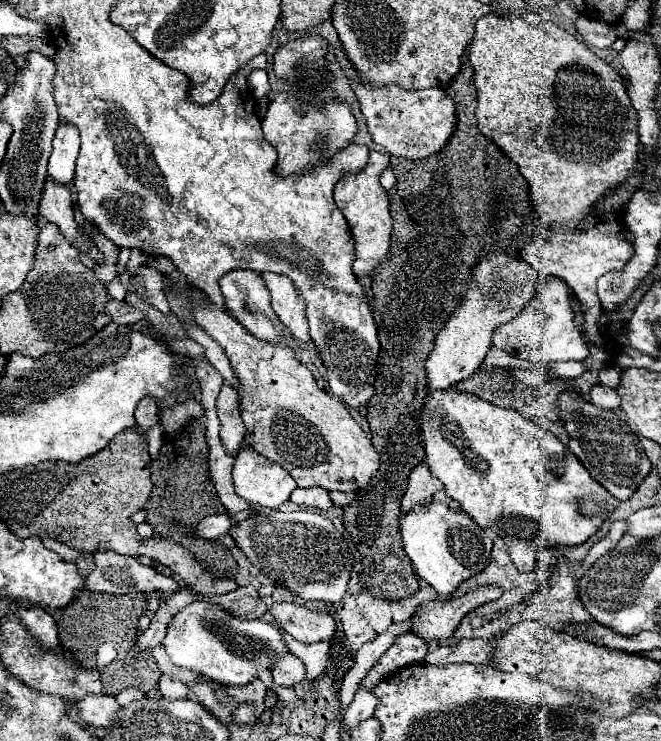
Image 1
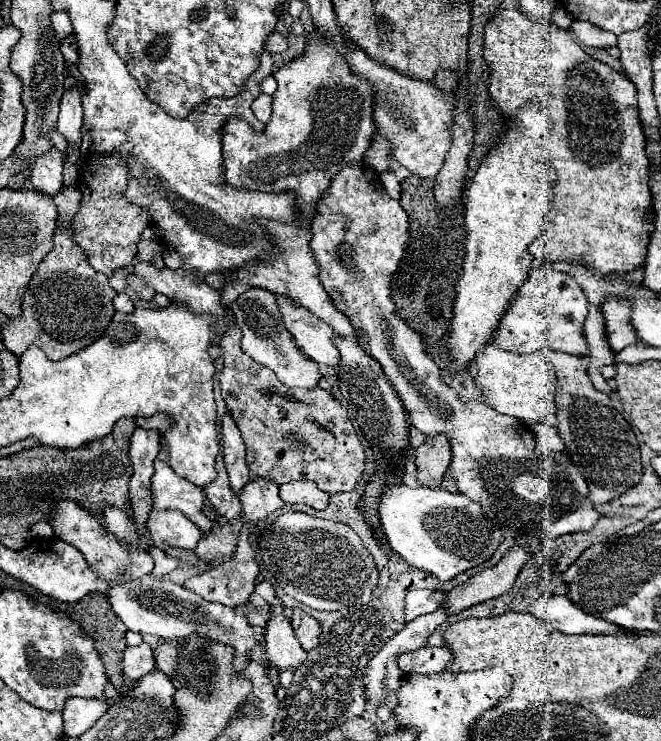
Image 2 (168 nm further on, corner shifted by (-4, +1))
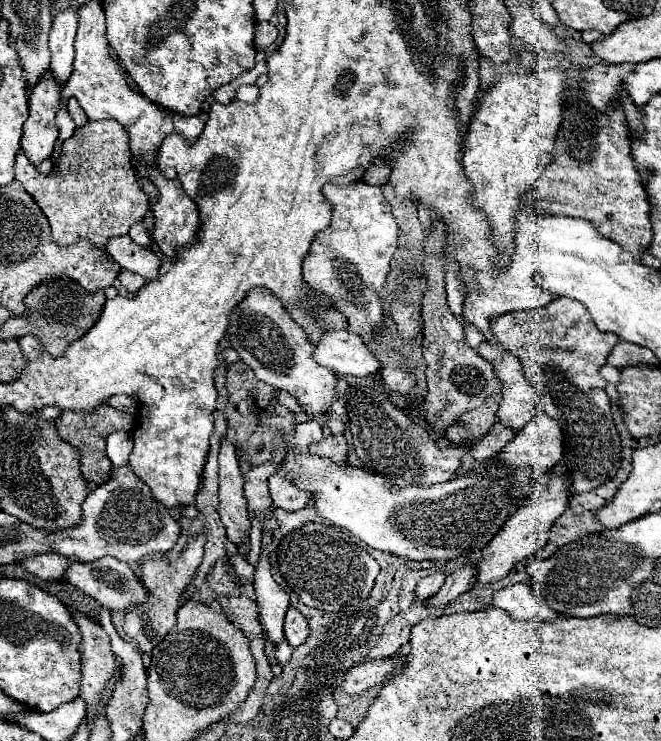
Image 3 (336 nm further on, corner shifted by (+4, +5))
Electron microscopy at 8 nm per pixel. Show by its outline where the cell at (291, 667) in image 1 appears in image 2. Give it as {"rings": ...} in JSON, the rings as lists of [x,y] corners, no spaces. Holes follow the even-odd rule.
{"rings":[[[272,613],[266,625],[266,659],[278,667],[278,671],[298,669],[300,663],[306,661],[306,651],[298,643],[286,615]]]}

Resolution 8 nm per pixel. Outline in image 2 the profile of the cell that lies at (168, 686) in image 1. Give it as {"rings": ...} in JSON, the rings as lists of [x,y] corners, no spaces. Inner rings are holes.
{"rings":[[[160,643],[154,651],[156,667],[164,675],[176,675],[176,657],[178,657],[178,643]]]}

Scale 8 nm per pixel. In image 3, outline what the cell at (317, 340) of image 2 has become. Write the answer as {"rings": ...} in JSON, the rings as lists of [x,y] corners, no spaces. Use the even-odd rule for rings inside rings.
{"rings":[[[346,329],[326,331],[320,343],[316,343],[314,359],[342,375],[368,377],[380,371],[380,363],[364,339]]]}

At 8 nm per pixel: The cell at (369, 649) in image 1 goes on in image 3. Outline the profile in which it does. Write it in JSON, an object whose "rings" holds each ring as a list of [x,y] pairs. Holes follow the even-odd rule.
{"rings":[[[438,569],[438,571],[430,573],[428,577],[420,579],[420,583],[418,583],[418,587],[416,587],[416,599],[424,601],[424,599],[436,595],[436,593],[440,591],[440,587],[444,585],[444,579],[446,579],[446,573],[444,573],[442,569]]]}

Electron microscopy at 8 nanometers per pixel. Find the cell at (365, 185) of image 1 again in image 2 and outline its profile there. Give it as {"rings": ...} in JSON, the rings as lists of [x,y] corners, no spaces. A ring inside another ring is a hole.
{"rings":[[[354,161],[342,167],[332,177],[324,197],[316,203],[316,213],[310,229],[310,247],[320,267],[320,281],[324,289],[332,297],[336,309],[346,313],[356,331],[364,333],[360,345],[382,365],[386,379],[404,401],[410,423],[426,437],[450,435],[450,449],[454,457],[450,465],[450,475],[458,483],[458,491],[468,499],[480,503],[486,517],[492,517],[498,527],[518,533],[520,537],[534,537],[536,531],[546,537],[590,531],[600,519],[600,513],[590,503],[588,483],[586,479],[582,479],[578,467],[574,463],[566,463],[566,453],[536,455],[534,433],[530,427],[526,427],[526,423],[518,423],[518,419],[510,419],[508,415],[502,415],[480,401],[462,401],[458,393],[442,381],[440,367],[426,355],[420,335],[396,317],[394,303],[390,299],[390,279],[398,269],[398,263],[404,255],[404,245],[408,241],[408,215],[404,213],[400,201],[384,193],[378,173],[362,161]]]}

